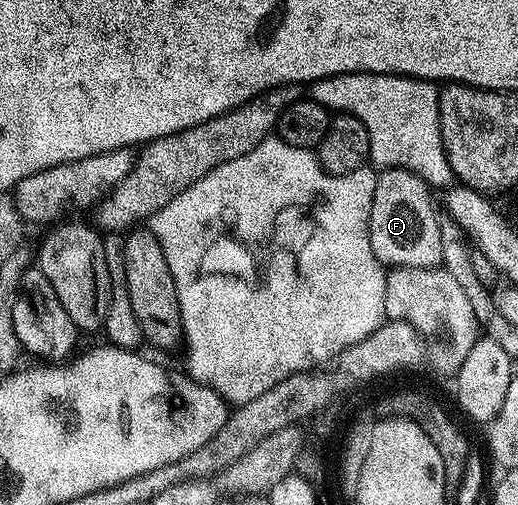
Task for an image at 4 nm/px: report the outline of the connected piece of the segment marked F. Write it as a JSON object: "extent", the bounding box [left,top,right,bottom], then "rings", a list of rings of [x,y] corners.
{"extent":[370,168,441,268],"rings":[[[386,168],[378,174],[376,192],[372,192],[372,212],[370,213],[370,243],[372,252],[382,261],[383,267],[407,266],[408,268],[441,267],[440,252],[440,210],[434,207],[432,187],[424,179],[407,170]]]}

